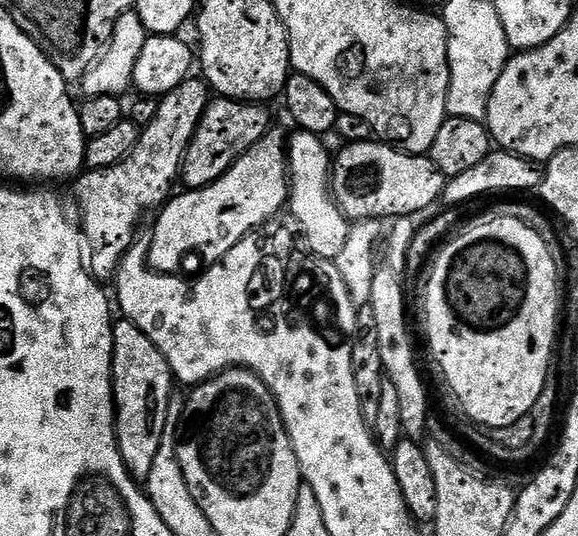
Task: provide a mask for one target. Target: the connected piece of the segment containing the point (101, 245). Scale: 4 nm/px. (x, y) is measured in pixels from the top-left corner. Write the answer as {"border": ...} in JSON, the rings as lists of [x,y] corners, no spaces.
{"border":[[[189,78],[177,86],[167,96],[159,100],[157,118],[149,122],[139,133],[137,146],[121,162],[117,162],[108,168],[93,168],[84,171],[82,175],[74,181],[75,200],[79,203],[79,212],[83,215],[81,219],[81,236],[85,241],[85,264],[92,276],[100,282],[107,282],[114,277],[119,268],[119,263],[123,261],[123,256],[133,246],[131,240],[135,236],[135,227],[139,224],[139,219],[143,216],[143,208],[158,209],[172,195],[175,180],[180,179],[183,167],[183,156],[187,152],[189,142],[197,130],[197,126],[203,117],[203,111],[207,109],[209,103],[209,88],[202,79]]]}

